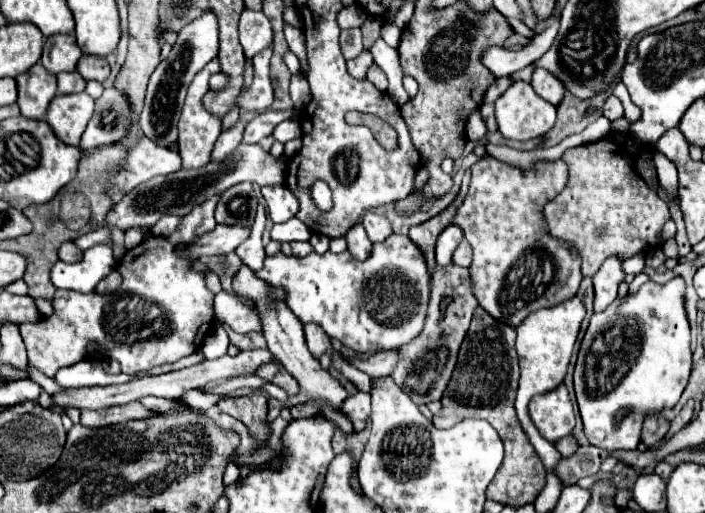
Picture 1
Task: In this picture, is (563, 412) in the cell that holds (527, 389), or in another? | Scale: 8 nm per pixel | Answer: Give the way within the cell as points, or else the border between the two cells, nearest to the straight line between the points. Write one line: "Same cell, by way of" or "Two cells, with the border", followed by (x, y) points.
Two cells, with the border (546, 440), (542, 438), (538, 428), (531, 421), (528, 406), (534, 396), (547, 394), (558, 388), (560, 384), (563, 384)

